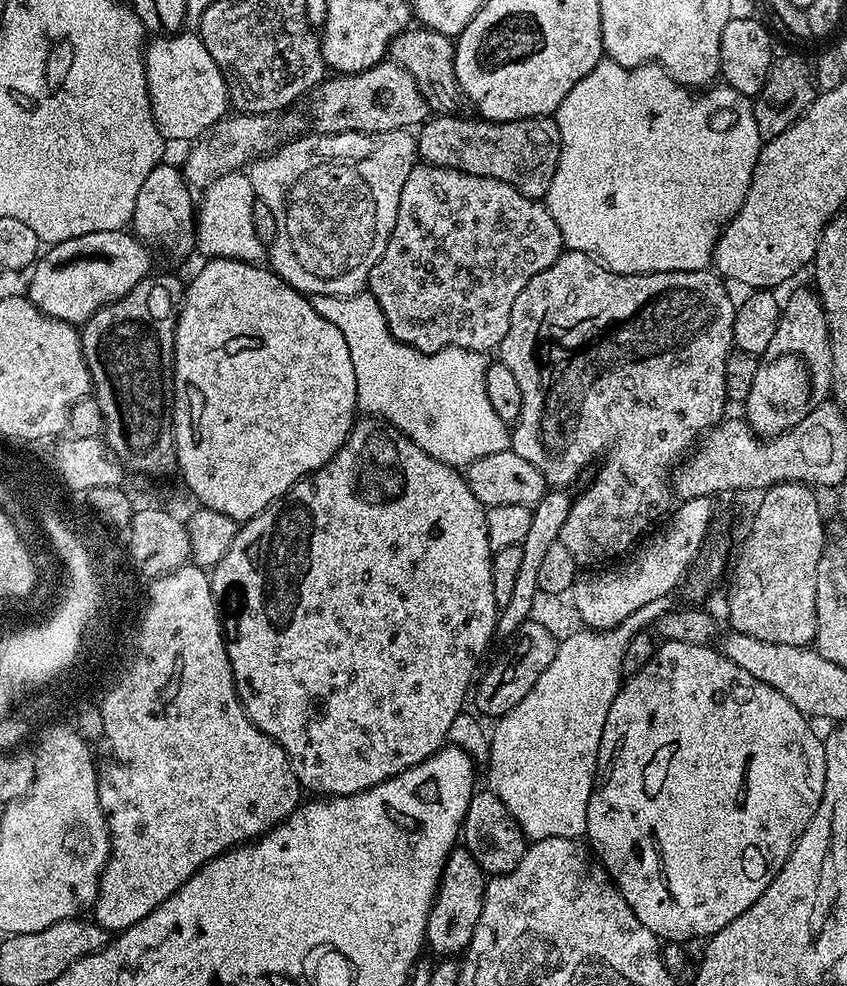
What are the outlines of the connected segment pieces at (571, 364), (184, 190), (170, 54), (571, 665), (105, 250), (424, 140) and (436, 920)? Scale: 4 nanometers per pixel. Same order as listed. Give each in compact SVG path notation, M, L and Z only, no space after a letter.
M565 250L560 253L554 266L546 266L546 270L542 270L542 274L534 274L534 278L530 278L530 282L526 282L526 286L522 286L522 294L518 294L518 298L514 298L514 310L510 310L510 330L506 334L506 338L502 338L498 349L499 363L510 366L510 371L513 372L518 387L522 389L522 414L510 432L511 451L526 458L526 462L530 462L530 466L534 466L544 475L544 479L548 481L549 485L568 486L570 485L568 483L595 456L602 455L608 448L608 464L602 465L600 473L596 476L596 481L580 497L577 495L573 499L569 517L566 518L565 525L562 526L559 543L564 544L566 550L570 550L570 554L574 554L577 565L596 564L592 566L600 566L605 562L612 562L623 557L653 527L651 524L664 511L666 511L665 513L669 511L668 503L674 500L674 493L670 487L669 477L666 475L669 471L668 463L676 455L679 457L681 454L687 453L703 437L707 429L713 428L715 424L725 419L724 404L726 405L728 400L726 362L728 355L734 350L732 339L734 338L734 318L738 307L737 301L735 299L732 301L727 286L729 287L712 270L622 274L604 267L599 260L589 256L586 252Z
M167 162L157 164L153 172L146 174L146 182L142 182L142 190L138 190L138 202L134 206L131 231L147 241L149 245L157 244L162 251L169 252L172 256L193 255L196 247L198 212L194 207L192 195L194 195L193 189L177 165L175 168Z
M181 31L175 35L157 35L144 50L144 69L152 103L154 122L165 141L196 142L211 133L229 115L228 87L218 70L218 62L210 58L210 50L199 35Z
M667 599L646 602L642 610L634 610L634 614L627 616L616 628L604 631L579 630L559 641L554 659L550 666L546 666L546 670L542 670L542 678L534 682L530 694L526 694L526 698L522 698L514 710L495 721L496 729L492 728L490 732L487 787L498 798L502 798L502 806L510 810L517 826L529 841L542 838L574 840L587 833L586 810L592 785L596 783L598 746L602 742L606 714L622 687L622 654L626 654L630 638L655 625L661 614L669 611L668 603Z
M98 230L94 234L82 234L78 238L53 244L32 265L32 277L28 280L26 295L30 303L42 314L73 326L83 326L99 308L113 304L118 298L130 294L130 290L134 290L134 286L138 286L138 282L142 282L144 277L153 271L152 256L147 250L149 251L128 230Z
M464 114L433 115L419 129L416 136L416 151L419 159L425 164L433 164L439 168L453 168L466 174L501 180L514 186L514 190L518 190L524 196L529 196L532 200L543 201L550 190L550 182L554 178L560 157L560 135L555 119L552 116L535 116L501 124L494 124L490 120L479 118L471 119L467 120Z
M457 846L448 855L444 863L444 873L440 876L440 888L432 903L426 926L426 944L433 948L440 958L456 958L467 949L470 938L474 938L474 926L478 926L478 917L482 915L486 874L474 862L468 849Z

